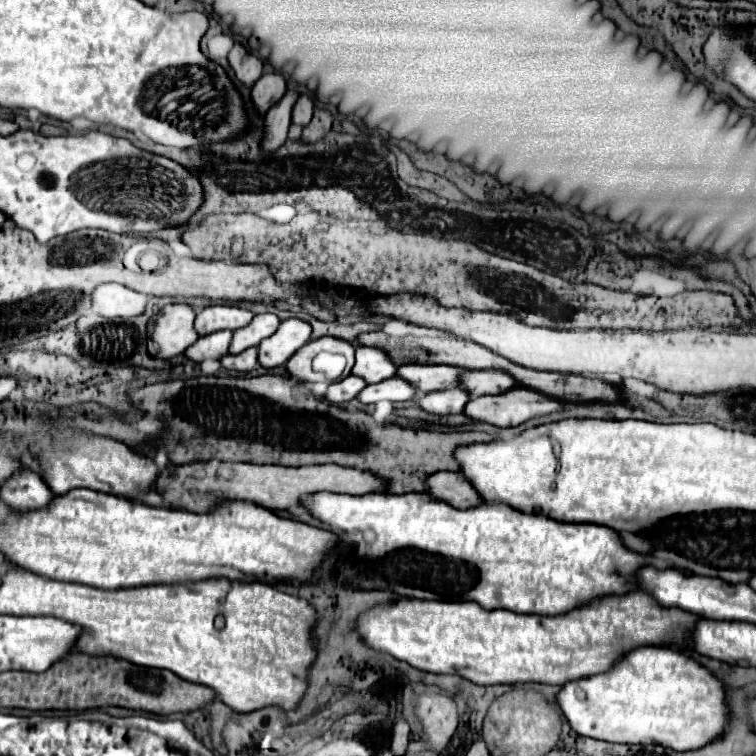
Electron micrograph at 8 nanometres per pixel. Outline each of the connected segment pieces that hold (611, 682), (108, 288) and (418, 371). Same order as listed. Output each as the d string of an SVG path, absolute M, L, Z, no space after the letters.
M667 646L637 648L625 658L621 658L605 674L567 682L557 698L571 728L581 736L605 742L621 742L621 744L665 746L677 752L699 750L701 746L707 746L709 740L721 738L731 718L725 684L693 658Z
M101 284L93 292L93 306L103 316L139 316L149 302L147 294L129 290L121 284Z
M403 364L397 368L399 378L409 378L419 392L435 392L459 386L459 374L463 370L445 364Z

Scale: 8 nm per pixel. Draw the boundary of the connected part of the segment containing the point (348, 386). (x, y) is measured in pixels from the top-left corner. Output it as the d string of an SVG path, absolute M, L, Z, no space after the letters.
M349 376L349 378L345 378L345 380L341 380L341 382L335 382L335 384L331 384L329 388L327 388L327 392L325 392L325 400L327 402L331 402L331 404L341 404L341 402L349 402L349 400L353 400L355 396L357 396L357 392L359 390L363 390L367 384L365 384L365 380L363 378L359 378L359 376Z

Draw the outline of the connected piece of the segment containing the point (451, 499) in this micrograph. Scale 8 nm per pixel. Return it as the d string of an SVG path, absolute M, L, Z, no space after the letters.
M459 472L433 474L427 478L427 486L435 498L439 498L439 500L455 506L455 508L467 510L469 506L483 504L483 498L477 494L477 490L473 494L471 482Z

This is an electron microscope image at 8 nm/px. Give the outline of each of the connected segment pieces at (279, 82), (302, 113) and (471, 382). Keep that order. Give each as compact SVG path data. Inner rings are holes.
M279 72L263 74L263 76L255 82L255 86L253 86L253 90L251 90L251 102L253 102L255 110L257 110L261 116L265 116L267 110L283 98L285 90L287 90L285 78L283 78Z
M299 96L299 100L295 102L293 106L293 112L291 112L291 122L293 124L299 124L299 126L307 126L309 120L313 116L313 102L309 96Z
M467 370L465 378L461 378L461 386L469 390L473 398L487 394L503 394L517 386L513 376L501 370Z

